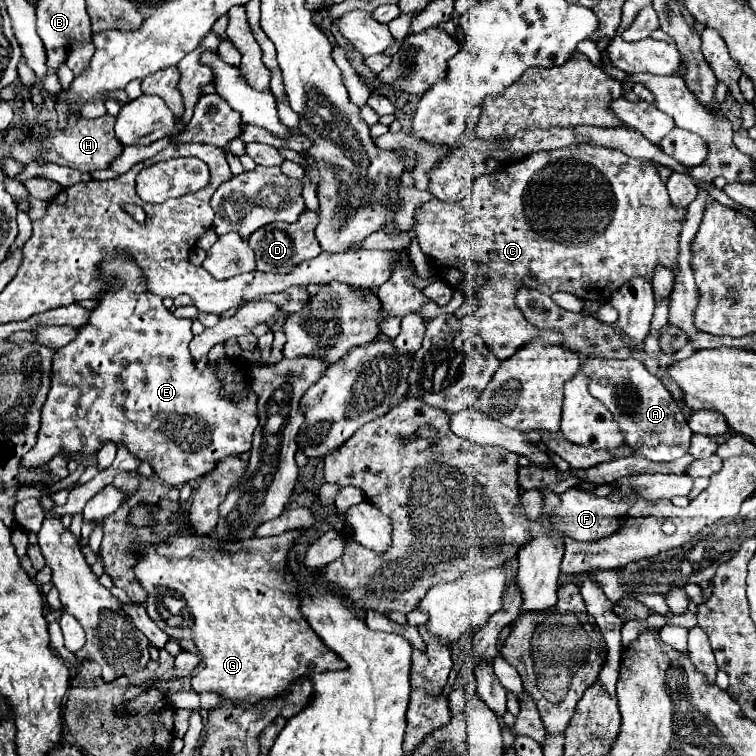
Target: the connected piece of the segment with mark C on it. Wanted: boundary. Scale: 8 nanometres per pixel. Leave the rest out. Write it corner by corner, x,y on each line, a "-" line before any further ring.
564,147
564,149
554,149
554,151
532,153
532,155
524,157
522,161
518,159
518,161
510,161
506,165
502,163
494,173
478,177
474,181
474,185
472,185
472,193
466,199
462,199
462,201
444,203
444,201
432,199
432,201
424,203
416,211
414,233
416,233
416,239
418,239
418,245
420,245
422,253
432,261
432,265
438,271
444,271
444,273
438,273
440,279
446,281
452,289
464,291
464,295
468,299
476,299
478,309
470,315
472,331
486,341
488,349
500,361
504,361
504,359
512,357
518,349
522,349
524,345
528,345
528,343
532,343
536,339
542,339
548,345
564,345
564,335
560,331
556,331
556,329
538,329
538,327
534,327
532,323
528,323
522,317
522,311
514,303
516,291
520,287
530,287
530,289
536,289
540,293
544,293
544,295
552,295
556,291
566,291
566,293
572,293
572,295
576,295
576,297
580,297
584,301
594,301
594,303
604,305
604,303
610,301
610,295
604,295
604,291
614,293
614,291
618,291
622,285
626,285
634,277
642,277
646,281
652,281
654,269
658,265
668,267
672,273
676,271
676,259
678,259
678,253
680,253
680,231
682,231
684,219
686,219
686,209
684,207
676,207
670,201
666,185
662,183
656,167
650,161
638,161
638,159
632,159
632,157
624,157
622,151
608,149
608,147

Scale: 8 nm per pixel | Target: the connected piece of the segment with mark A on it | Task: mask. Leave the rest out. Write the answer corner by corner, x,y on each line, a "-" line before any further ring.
588,355
582,357
582,371
590,379
588,391
612,411
632,451
642,453
652,461
674,461
688,453
692,431
686,423
686,415
674,403
662,381
648,373
648,369
638,359
630,357
620,361

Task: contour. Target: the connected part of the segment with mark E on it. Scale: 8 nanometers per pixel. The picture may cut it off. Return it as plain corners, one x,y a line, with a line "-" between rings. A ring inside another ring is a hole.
114,257
114,259
106,259
104,265
102,265
102,275
104,277
112,277
116,283
112,283
112,291
108,291
102,299
98,299
98,307
92,309
90,313
90,323
80,327
78,329
78,335
72,343
60,347
54,355
54,365
52,365
52,387
50,387
50,393
48,393
48,399
42,407
42,425
40,425
40,431
38,431
38,441
36,445
32,447
32,451
20,461
24,469
28,471
36,471
36,469
42,469
44,465
48,465
52,461
52,457
60,455
62,459
70,459
72,453
74,455
96,455
100,451
100,447
108,441
112,441
114,445
124,445
134,457
138,457
140,461
146,461
152,465
154,473
166,483
166,485
172,485
172,487
180,487
184,485
186,481
190,479
200,479
204,477
208,471
214,471
216,465
226,459
226,457
232,457
232,455
242,455
246,451
250,451
252,447
252,433
256,429
256,423
258,423
258,409
256,409
256,393
250,385
250,379
246,375
246,361
242,359
242,367
240,367
240,361
236,359
220,359
220,363
216,363
216,367
224,373
216,373
212,365
206,365
206,371
200,371
196,369
196,361
194,357
190,355
190,349
188,349
188,343
192,339
192,319
176,319
162,303
162,297
158,295
152,295
152,293
146,293
146,287
144,287
144,275
140,271
140,267
136,267
136,263
124,259
124,257
-
234,393
240,393
242,399
234,401
230,399

